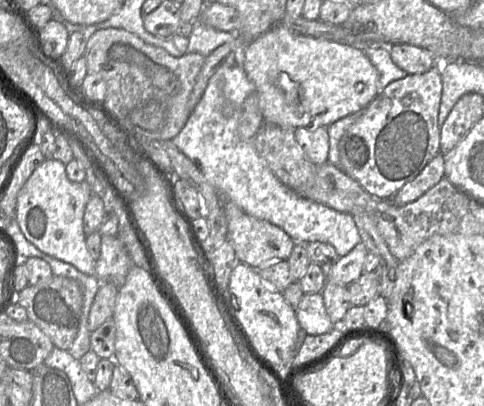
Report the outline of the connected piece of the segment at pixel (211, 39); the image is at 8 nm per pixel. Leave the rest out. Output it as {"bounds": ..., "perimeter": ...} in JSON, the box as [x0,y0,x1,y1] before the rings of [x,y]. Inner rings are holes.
{"bounds":[186,18,236,57],"perimeter":[[[199,18],[195,21],[189,38],[186,53],[199,53],[207,57],[219,46],[231,42],[236,33],[220,31],[204,24]]]}

